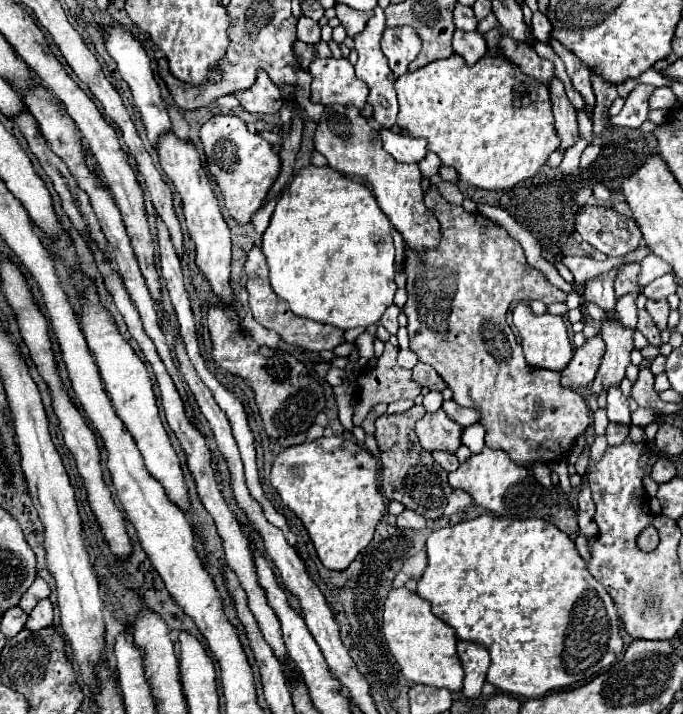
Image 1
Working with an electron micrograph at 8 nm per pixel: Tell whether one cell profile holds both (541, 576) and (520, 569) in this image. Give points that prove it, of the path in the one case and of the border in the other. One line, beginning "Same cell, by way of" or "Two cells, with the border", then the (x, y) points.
Same cell, by way of (528, 577)

